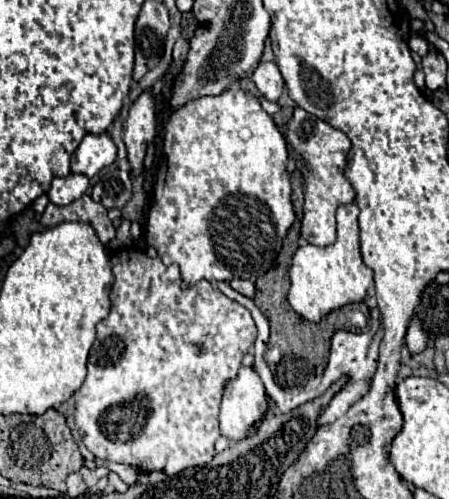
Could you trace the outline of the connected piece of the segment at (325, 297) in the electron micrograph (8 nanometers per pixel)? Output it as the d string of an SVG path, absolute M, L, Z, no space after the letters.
M354 202L342 204L338 208L338 238L330 246L312 246L302 244L292 260L290 268L290 292L288 302L306 320L320 322L328 312L342 308L346 304L362 302L366 290L374 284L374 272L362 262L360 252L360 228L358 228L358 206Z

